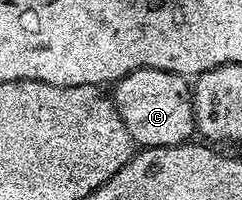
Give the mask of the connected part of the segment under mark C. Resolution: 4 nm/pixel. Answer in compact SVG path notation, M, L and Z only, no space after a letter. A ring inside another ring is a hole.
M139 69L117 80L111 91L111 98L113 104L117 106L119 117L123 117L123 125L127 125L127 133L131 133L138 148L174 147L180 143L190 142L194 138L193 89L190 80L184 75L177 75L174 71Z

